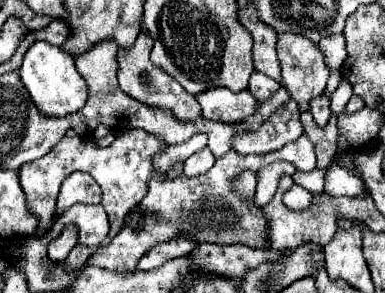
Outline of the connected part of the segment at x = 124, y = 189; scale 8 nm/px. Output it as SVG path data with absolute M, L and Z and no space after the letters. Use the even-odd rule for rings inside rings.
M69 130L63 136L63 140L49 154L45 154L43 158L33 160L29 164L23 164L19 168L19 182L21 182L21 188L27 198L27 208L39 220L33 236L43 236L51 229L61 182L71 172L81 170L81 172L89 172L91 176L95 176L95 182L103 190L103 206L105 206L105 212L111 222L111 232L101 242L101 246L107 246L109 240L121 230L129 210L133 206L137 206L141 202L141 198L147 194L147 180L153 174L151 156L155 152L161 152L163 148L165 148L165 142L157 142L157 138L153 138L151 134L145 134L145 130L121 130L121 134L117 134L115 142L107 148L95 146L93 140L85 142L75 130Z

